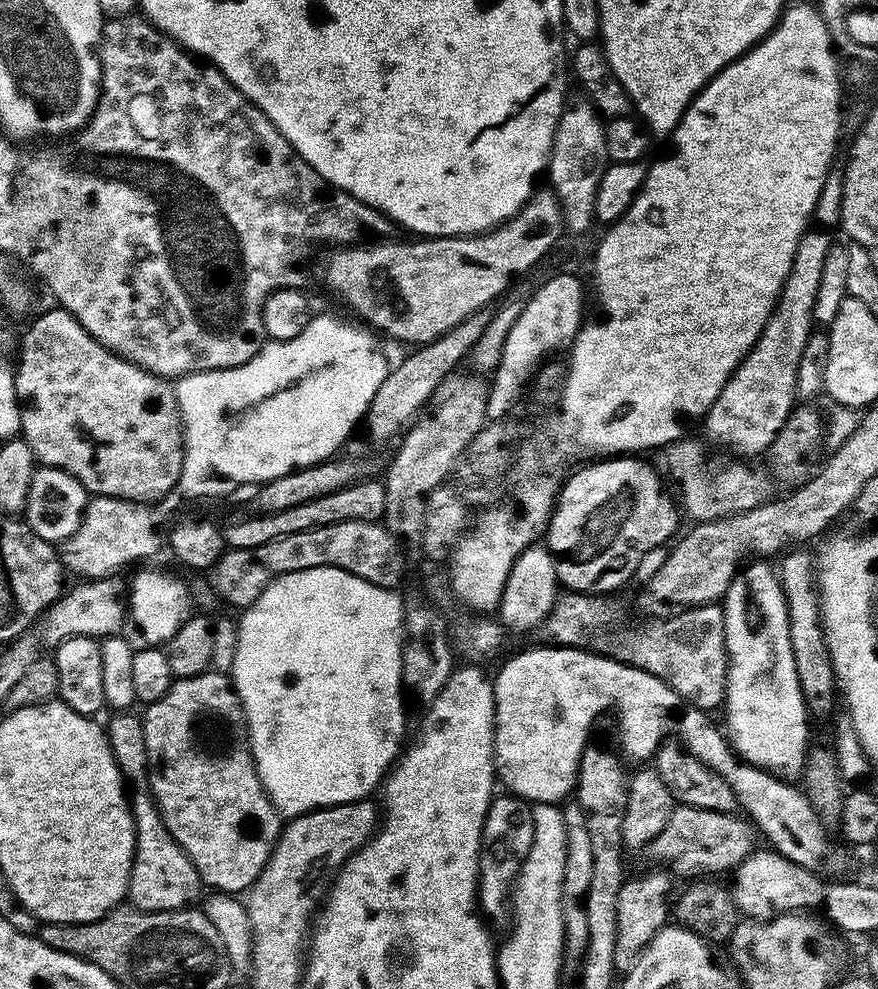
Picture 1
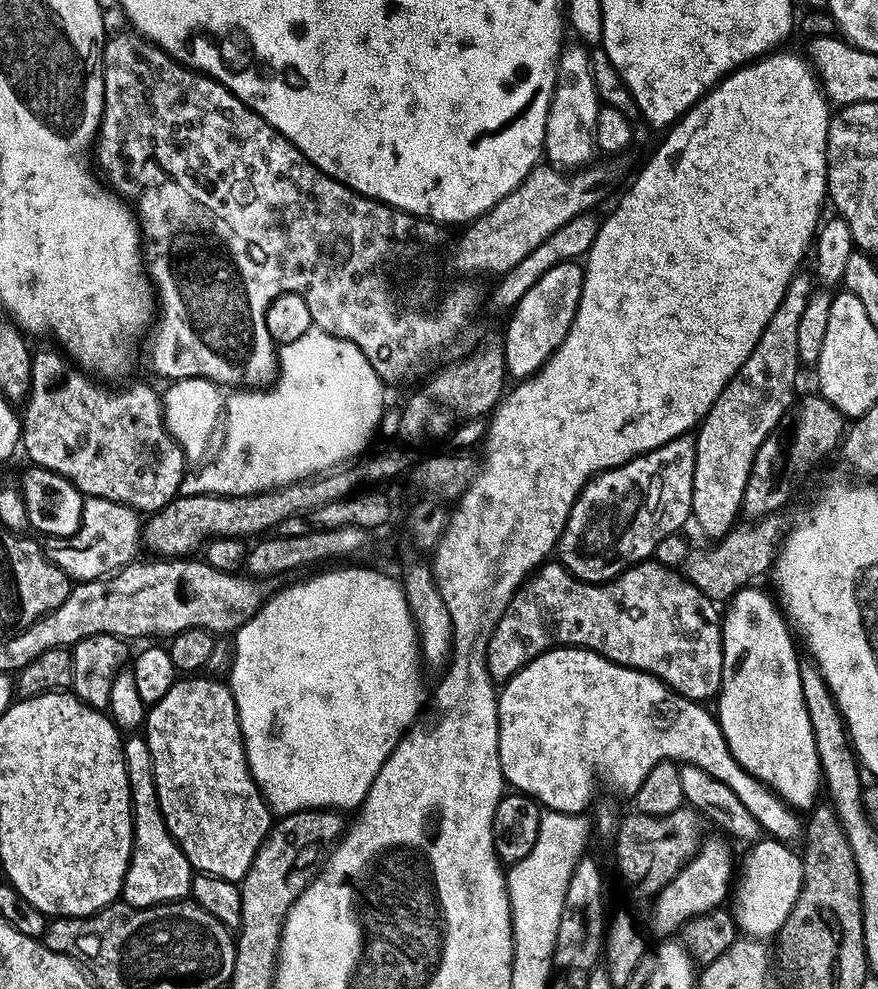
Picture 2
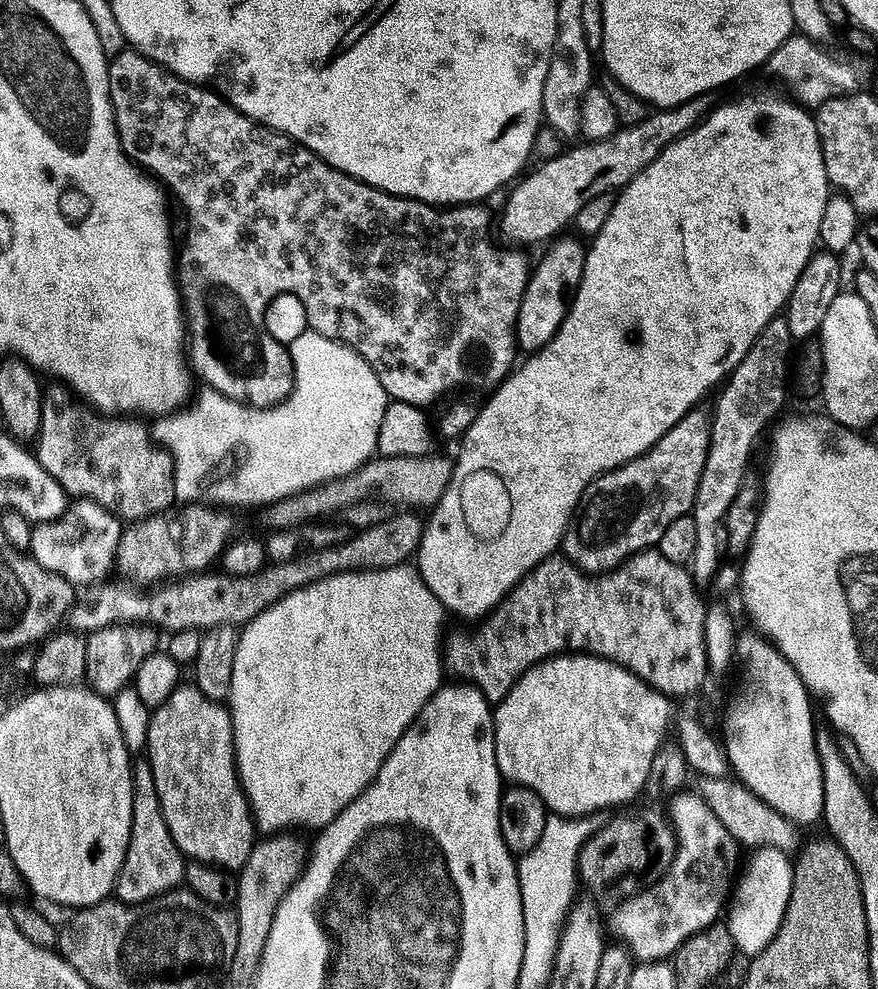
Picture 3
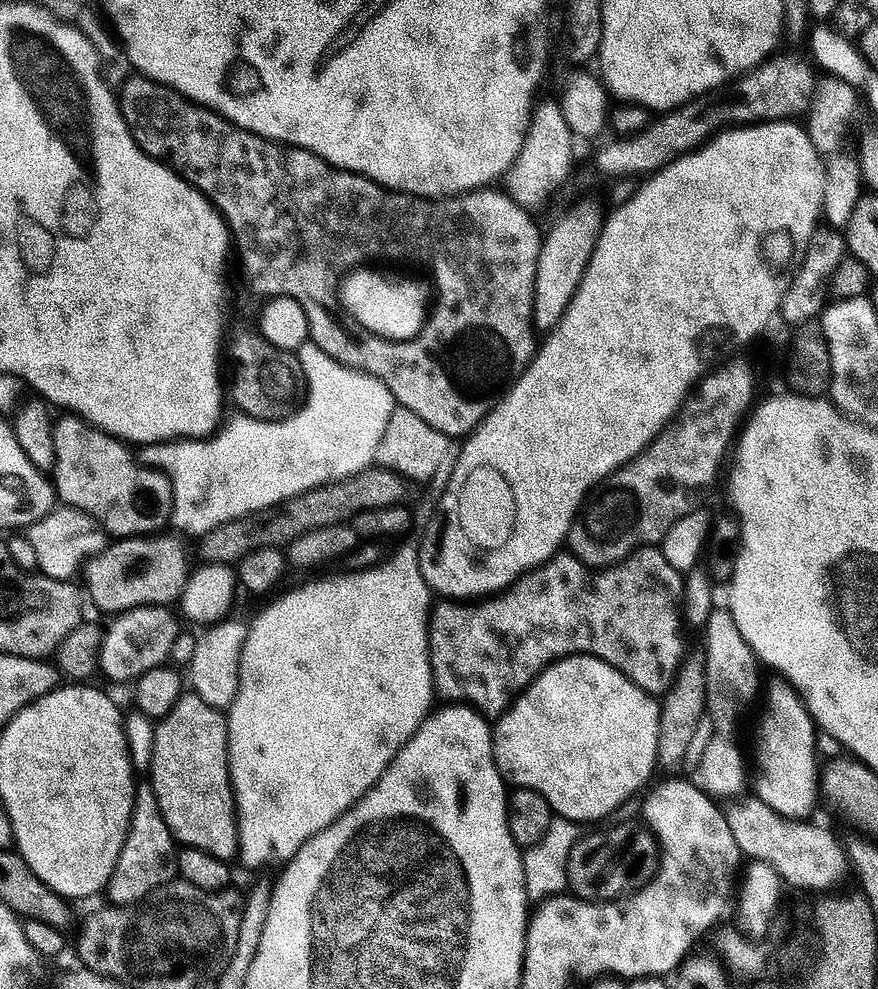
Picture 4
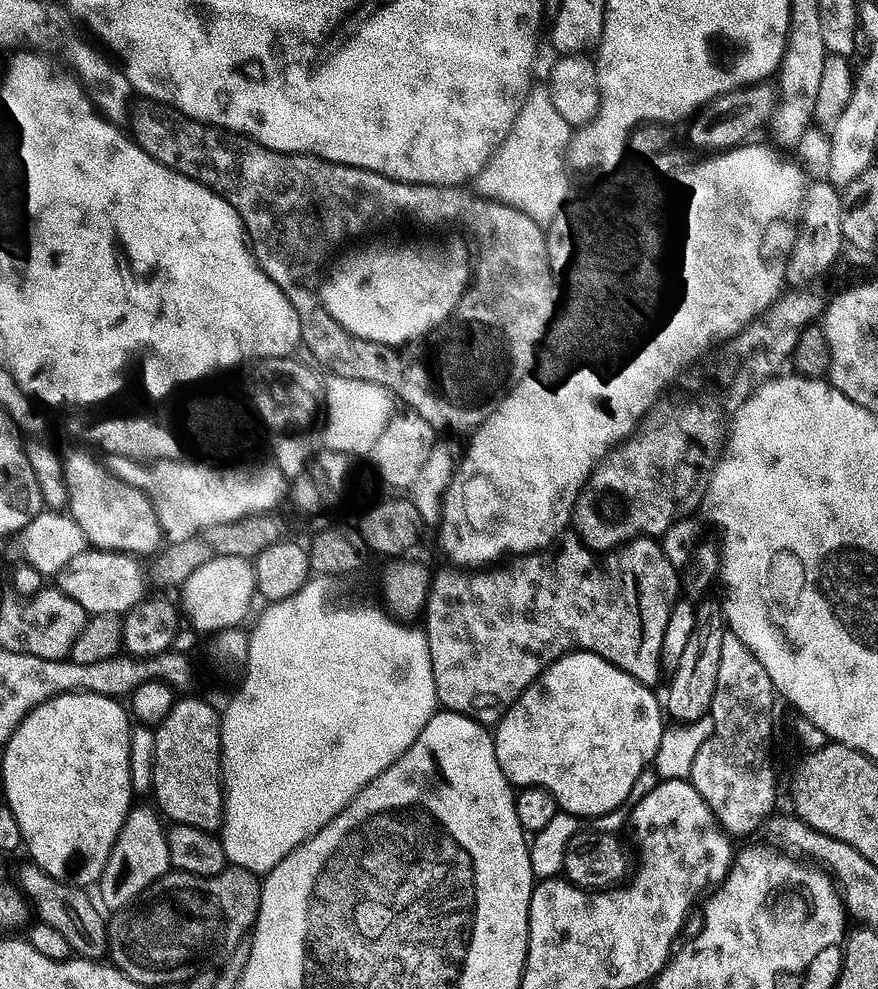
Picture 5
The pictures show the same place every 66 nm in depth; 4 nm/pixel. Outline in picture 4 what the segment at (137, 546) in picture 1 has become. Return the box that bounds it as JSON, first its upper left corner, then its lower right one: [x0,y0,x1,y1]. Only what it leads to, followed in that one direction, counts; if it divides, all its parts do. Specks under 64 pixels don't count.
[26,506,106,581]

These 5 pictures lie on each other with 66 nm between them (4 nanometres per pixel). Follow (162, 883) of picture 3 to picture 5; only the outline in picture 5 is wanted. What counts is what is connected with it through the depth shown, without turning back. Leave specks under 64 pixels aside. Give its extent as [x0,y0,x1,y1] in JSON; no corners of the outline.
[98,807,173,914]

